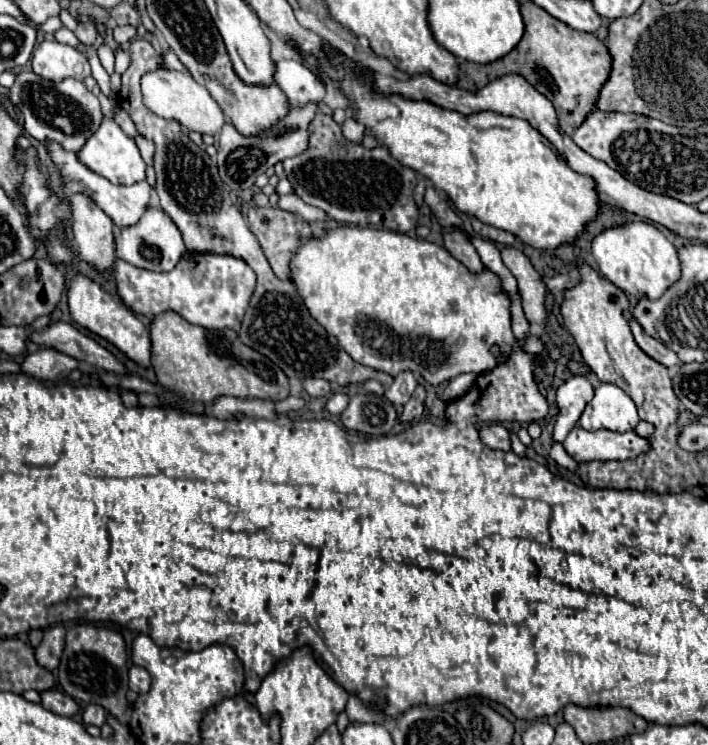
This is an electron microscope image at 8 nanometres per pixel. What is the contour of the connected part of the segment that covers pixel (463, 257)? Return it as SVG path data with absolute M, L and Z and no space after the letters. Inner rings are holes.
M453 229L453 231L445 233L445 235L443 235L443 243L445 243L445 249L447 249L455 259L459 259L469 271L479 273L479 271L483 269L483 263L481 263L477 251L475 251L471 239L469 239L463 231Z

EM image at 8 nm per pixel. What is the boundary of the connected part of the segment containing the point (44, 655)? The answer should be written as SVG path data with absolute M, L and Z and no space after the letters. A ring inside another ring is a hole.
M61 625L49 627L45 629L43 641L39 643L39 647L35 649L35 659L41 667L47 667L49 671L57 669L61 653L65 647L65 629Z

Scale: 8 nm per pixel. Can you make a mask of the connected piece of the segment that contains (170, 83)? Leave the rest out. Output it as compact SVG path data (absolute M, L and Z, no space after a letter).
M159 69L159 71L147 73L141 79L141 89L143 89L145 105L155 115L159 115L163 119L175 119L189 131L217 137L219 131L223 129L223 123L227 123L221 107L213 101L213 97L207 93L207 89L203 85L199 85L188 72Z

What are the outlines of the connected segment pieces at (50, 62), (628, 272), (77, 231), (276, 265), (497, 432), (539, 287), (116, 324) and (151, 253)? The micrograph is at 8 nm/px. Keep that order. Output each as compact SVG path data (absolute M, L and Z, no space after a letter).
M41 41L31 57L33 71L49 81L61 81L65 77L73 77L83 81L89 73L89 61L83 53L79 53L71 45L63 45L57 41Z
M625 223L623 227L617 229L607 229L601 235L597 235L593 239L593 259L599 267L599 271L615 285L619 287L623 293L635 297L637 301L647 297L647 299L659 299L659 295L663 295L667 291L667 287L675 285L679 281L681 275L681 263L679 263L679 255L677 249L671 245L671 241L667 241L667 237L653 227L651 223Z
M69 193L65 201L71 207L73 243L87 263L99 271L107 269L115 261L115 239L113 221L97 207L97 203L83 193Z
M251 207L247 211L247 225L253 231L253 235L259 239L259 245L261 245L273 273L279 279L287 281L289 279L289 259L291 259L293 251L313 235L311 227L305 221L301 221L299 217L295 217L293 213L287 213L287 211L281 211L275 207Z
M497 423L483 425L481 427L481 441L491 449L511 451L511 431L503 425L497 425Z
M505 247L503 257L505 257L505 267L515 275L519 283L519 293L523 299L523 311L527 315L527 321L545 323L547 311L543 307L543 299L545 299L543 275L533 267L529 257L515 247Z
M79 275L71 281L69 287L69 309L71 317L91 333L107 339L113 343L119 351L123 351L131 361L135 361L141 367L151 367L151 335L149 329L139 321L133 311L129 311L121 301L115 301L113 295L105 293L97 283L91 279Z
M153 207L147 209L137 225L125 227L117 241L117 257L123 257L131 265L149 271L171 271L185 255L187 249L179 235L179 229L175 227L175 223L171 223L171 217L165 215L165 211Z

